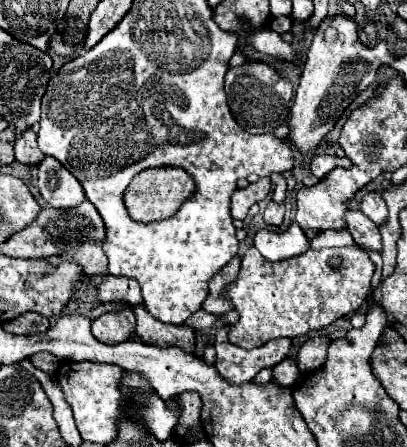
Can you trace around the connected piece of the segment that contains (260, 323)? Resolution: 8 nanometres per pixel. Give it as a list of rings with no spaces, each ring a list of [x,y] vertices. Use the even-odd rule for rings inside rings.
[[[250,247],[242,257],[238,277],[224,287],[224,295],[240,315],[238,323],[230,325],[228,339],[238,347],[254,349],[272,339],[292,339],[328,327],[336,319],[360,309],[366,301],[372,275],[374,263],[368,259],[366,251],[358,247],[310,249],[276,263],[264,259],[254,247]],[[338,259],[342,261],[342,267],[338,267]]]

